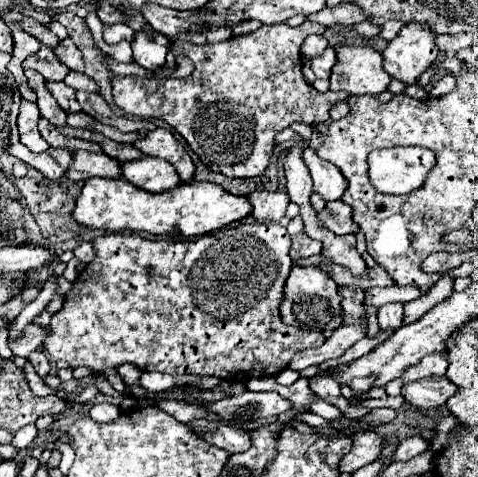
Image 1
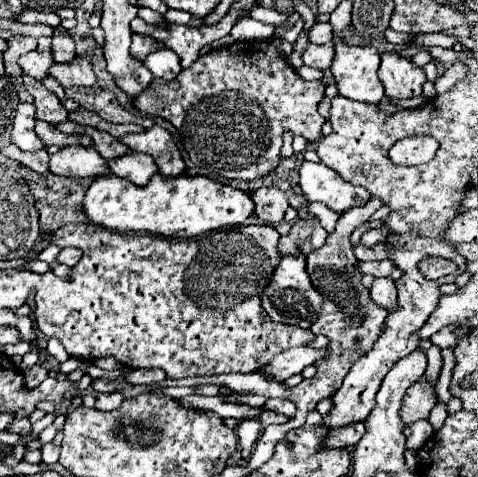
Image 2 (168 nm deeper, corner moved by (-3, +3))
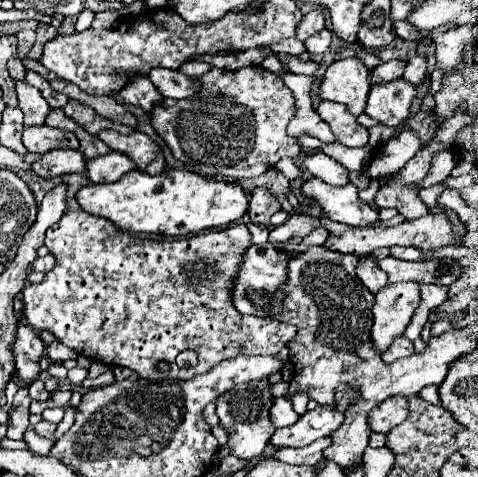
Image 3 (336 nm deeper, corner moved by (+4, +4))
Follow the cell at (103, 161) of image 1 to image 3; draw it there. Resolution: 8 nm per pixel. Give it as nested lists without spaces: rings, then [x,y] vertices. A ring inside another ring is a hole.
[[[56,149],[44,153],[44,157],[32,165],[32,171],[46,179],[68,173],[86,173],[86,159],[80,149]]]

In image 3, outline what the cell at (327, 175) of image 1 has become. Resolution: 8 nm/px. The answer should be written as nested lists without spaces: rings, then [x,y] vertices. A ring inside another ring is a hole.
[[[310,177],[302,183],[300,191],[304,197],[316,201],[332,221],[348,223],[352,227],[366,227],[378,221],[376,209],[358,197],[358,187],[354,183],[334,187],[318,177]]]

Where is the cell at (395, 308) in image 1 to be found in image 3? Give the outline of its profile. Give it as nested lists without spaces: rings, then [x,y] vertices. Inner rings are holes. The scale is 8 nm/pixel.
[[[374,261],[358,263],[356,273],[358,273],[362,285],[364,285],[368,291],[372,291],[372,293],[378,293],[378,291],[388,283],[388,277],[384,275],[384,271],[382,271],[380,267],[376,267]]]

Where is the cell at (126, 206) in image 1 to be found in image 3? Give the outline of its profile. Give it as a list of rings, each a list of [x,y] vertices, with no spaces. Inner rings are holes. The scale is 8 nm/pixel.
[[[166,169],[162,175],[130,171],[124,179],[104,185],[86,185],[76,193],[82,211],[112,221],[122,231],[184,237],[210,227],[238,221],[248,209],[248,197],[238,183],[208,181],[186,169]]]

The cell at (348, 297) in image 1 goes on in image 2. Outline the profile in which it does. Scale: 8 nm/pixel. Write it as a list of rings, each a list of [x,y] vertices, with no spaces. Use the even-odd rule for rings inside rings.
[[[371,197],[369,202],[363,208],[351,208],[351,212],[343,212],[343,216],[339,216],[335,232],[327,236],[325,244],[311,252],[311,256],[307,256],[307,274],[311,278],[311,284],[315,286],[315,290],[323,296],[323,306],[319,316],[311,322],[311,330],[313,334],[323,334],[329,338],[329,354],[321,360],[315,362],[317,366],[317,374],[311,380],[301,380],[297,386],[293,388],[285,388],[285,386],[275,386],[269,384],[263,376],[255,374],[217,374],[212,376],[192,376],[183,379],[167,379],[162,383],[151,383],[151,387],[195,387],[201,385],[214,384],[217,386],[225,386],[233,392],[253,392],[270,398],[287,398],[291,400],[297,408],[297,416],[293,420],[289,420],[287,424],[281,426],[283,432],[295,430],[299,426],[303,426],[305,422],[305,414],[309,414],[319,398],[329,398],[335,392],[335,382],[341,382],[349,368],[365,354],[373,348],[375,336],[383,326],[383,320],[387,318],[387,310],[383,310],[383,306],[375,306],[369,290],[361,284],[361,272],[357,270],[359,260],[355,258],[353,250],[351,250],[351,242],[349,236],[353,232],[353,228],[357,228],[359,224],[367,222],[371,218],[371,214],[375,210],[382,207],[383,202],[380,198]]]

